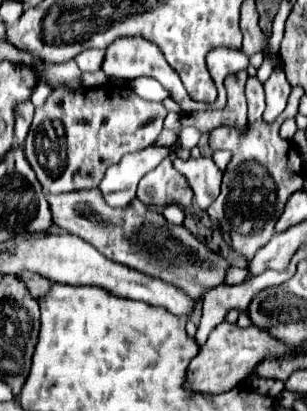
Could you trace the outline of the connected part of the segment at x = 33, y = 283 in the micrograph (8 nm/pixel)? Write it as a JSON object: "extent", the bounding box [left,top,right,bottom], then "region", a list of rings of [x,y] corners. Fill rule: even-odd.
{"extent":[20,272,54,299],"region":[[[28,272],[28,280],[26,276],[20,276],[22,282],[30,291],[30,294],[35,299],[40,299],[40,297],[44,297],[46,293],[48,293],[48,289],[52,289],[52,285],[54,285],[54,281],[48,281],[46,277],[41,277],[38,274]]]}

